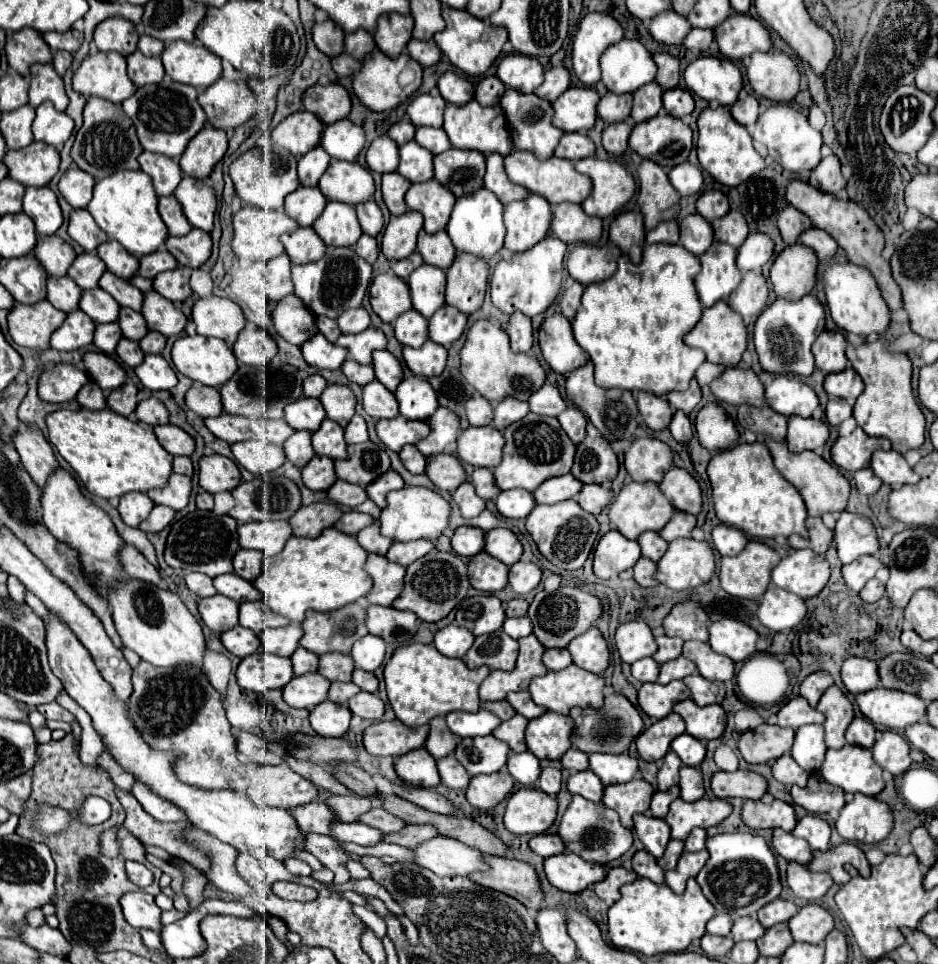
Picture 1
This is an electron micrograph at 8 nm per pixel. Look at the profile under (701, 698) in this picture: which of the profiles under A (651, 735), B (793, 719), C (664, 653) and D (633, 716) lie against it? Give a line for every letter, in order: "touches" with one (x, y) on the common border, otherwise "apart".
A: apart
B: apart
C: apart
D: apart

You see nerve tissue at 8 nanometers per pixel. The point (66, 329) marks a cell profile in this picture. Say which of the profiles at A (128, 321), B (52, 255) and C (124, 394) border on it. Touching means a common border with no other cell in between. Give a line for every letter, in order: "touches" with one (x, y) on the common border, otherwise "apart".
A: apart
B: apart
C: apart

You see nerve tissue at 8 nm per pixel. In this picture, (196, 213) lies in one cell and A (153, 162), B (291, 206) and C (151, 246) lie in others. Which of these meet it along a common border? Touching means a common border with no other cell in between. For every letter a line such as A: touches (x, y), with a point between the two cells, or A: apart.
A: touches (177, 184)
B: apart
C: apart

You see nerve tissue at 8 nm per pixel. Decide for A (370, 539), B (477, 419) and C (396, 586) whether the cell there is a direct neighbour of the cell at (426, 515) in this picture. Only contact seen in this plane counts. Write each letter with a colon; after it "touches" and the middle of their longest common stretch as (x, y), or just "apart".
A: touches (381, 532)
B: apart
C: apart

